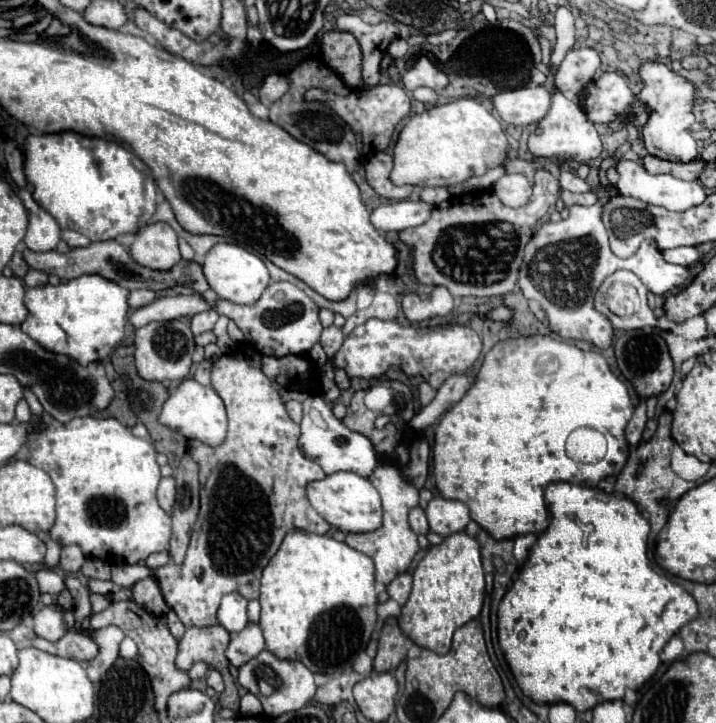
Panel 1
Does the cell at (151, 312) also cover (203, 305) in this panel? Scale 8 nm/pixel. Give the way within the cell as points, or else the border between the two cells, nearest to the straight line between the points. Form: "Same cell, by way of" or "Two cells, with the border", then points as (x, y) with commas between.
Same cell, by way of (177, 306)

